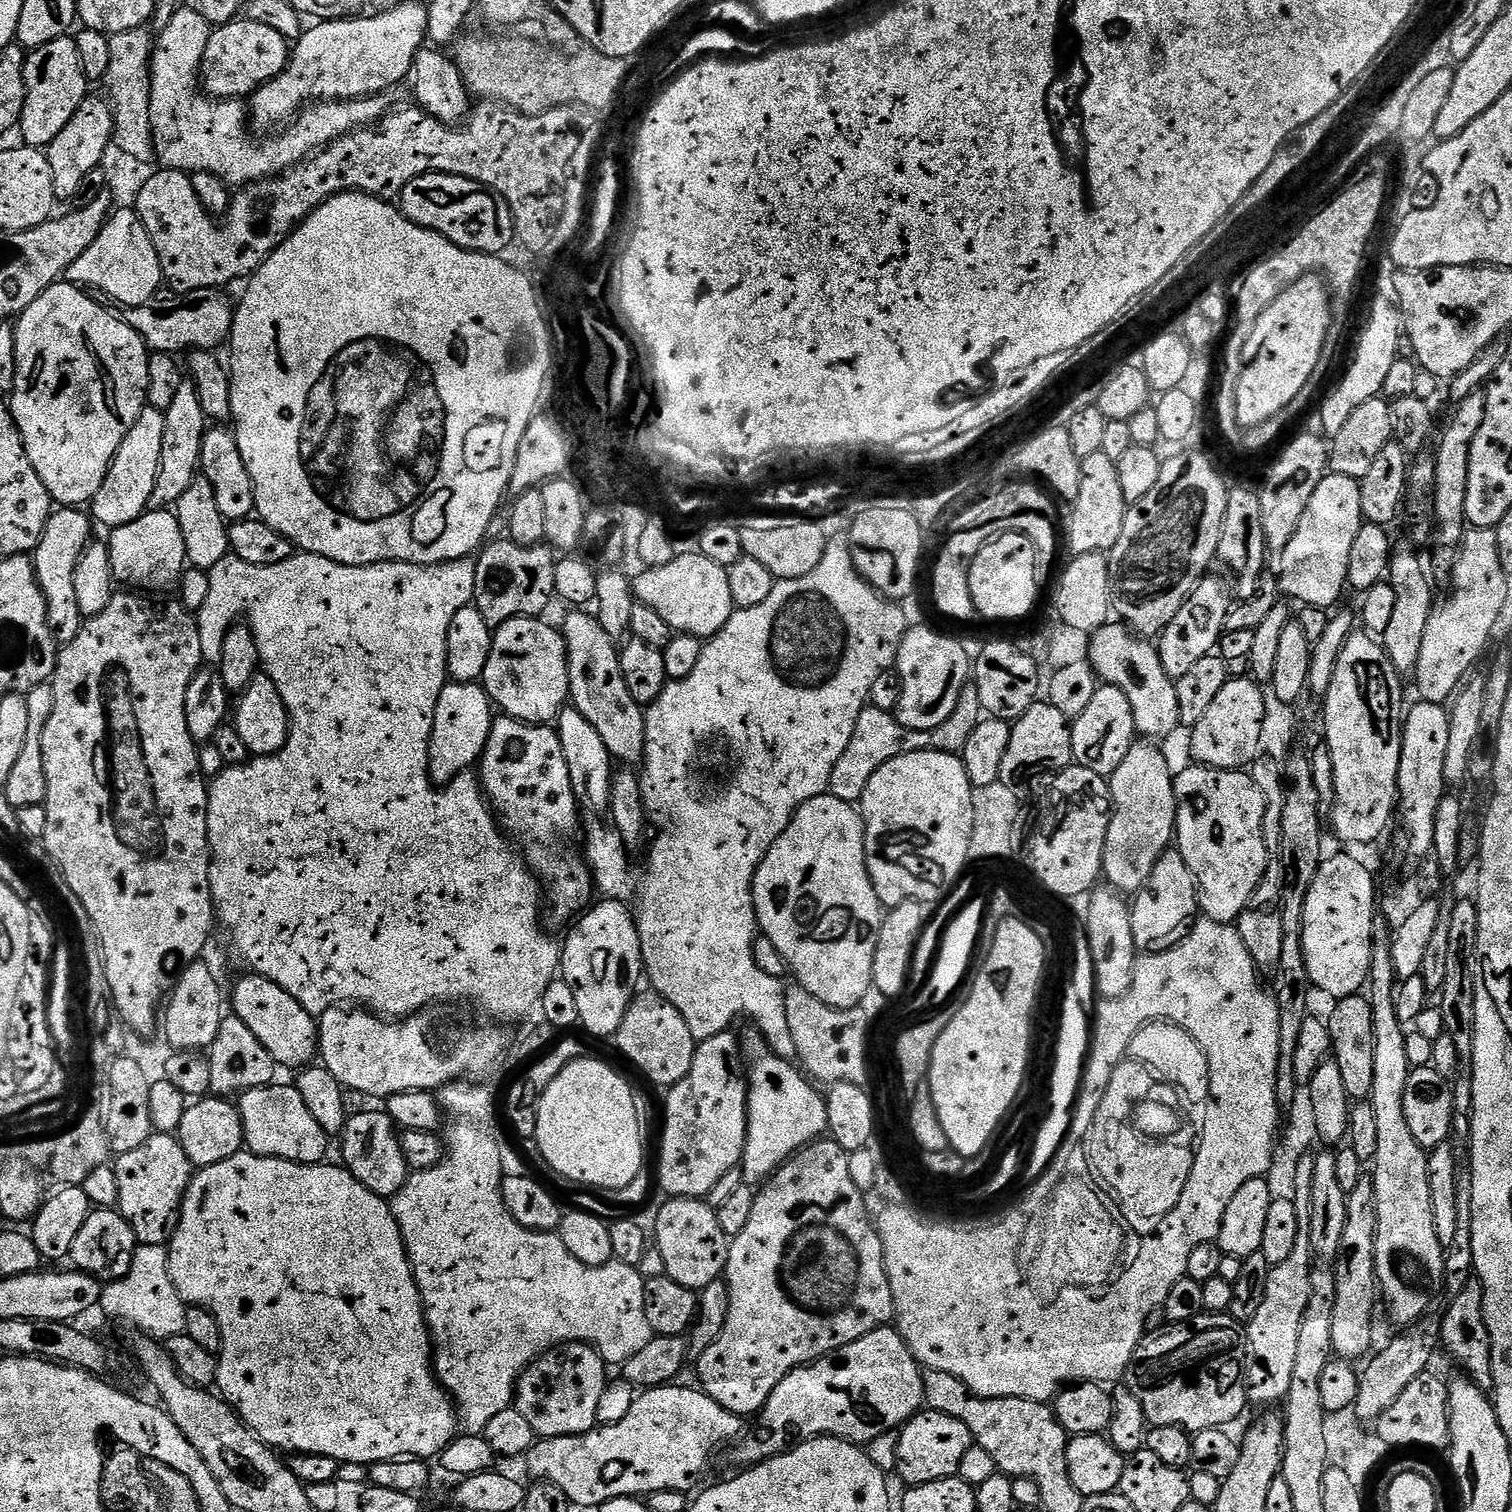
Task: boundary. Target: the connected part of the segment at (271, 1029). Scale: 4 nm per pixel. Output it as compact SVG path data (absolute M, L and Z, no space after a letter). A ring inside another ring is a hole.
M247 974L230 988L230 1008L238 1019L254 1030L254 1038L270 1054L270 1058L281 1069L299 1070L309 1067L318 1056L318 1020L298 1002L290 998L282 986L270 982L265 976Z

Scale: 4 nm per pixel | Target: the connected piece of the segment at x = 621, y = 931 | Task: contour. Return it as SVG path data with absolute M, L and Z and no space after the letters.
M604 898L599 902L593 903L567 929L568 937L562 940L559 975L574 990L574 1002L578 1006L578 1018L580 1019L579 1027L585 1028L592 1036L612 1038L622 1026L622 1018L626 1018L626 1010L632 1005L634 993L637 991L635 990L636 983L642 980L644 959L633 909L629 905L627 908L624 900Z

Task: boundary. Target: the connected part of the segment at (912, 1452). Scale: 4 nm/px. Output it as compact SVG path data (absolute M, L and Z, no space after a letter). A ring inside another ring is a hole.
M921 1410L899 1429L900 1441L896 1451L897 1477L905 1480L905 1485L938 1482L959 1473L962 1458L966 1450L974 1447L970 1430L958 1418L950 1418L946 1414L938 1414L931 1410Z

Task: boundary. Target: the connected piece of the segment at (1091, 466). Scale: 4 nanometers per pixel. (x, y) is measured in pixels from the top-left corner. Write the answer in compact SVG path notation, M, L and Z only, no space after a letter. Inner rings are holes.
M1090 454L1090 458L1080 461L1081 481L1078 498L1070 504L1072 521L1068 524L1068 548L1072 556L1081 556L1091 552L1112 551L1122 535L1122 522L1126 518L1129 504L1122 498L1122 485L1118 478L1118 466L1115 460L1106 458L1106 454Z

